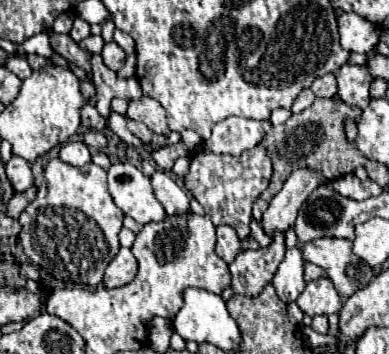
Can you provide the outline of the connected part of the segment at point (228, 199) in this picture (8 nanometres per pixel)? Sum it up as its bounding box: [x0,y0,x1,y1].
[183,143,273,241]

